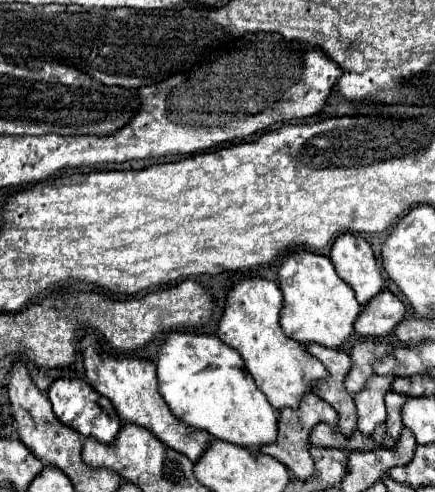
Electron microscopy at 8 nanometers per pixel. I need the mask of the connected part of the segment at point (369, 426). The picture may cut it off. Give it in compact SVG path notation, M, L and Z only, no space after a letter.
M376 376L368 378L364 390L354 396L356 410L358 410L358 430L362 434L372 434L376 424L386 420L384 408L384 394L392 388L392 376Z

